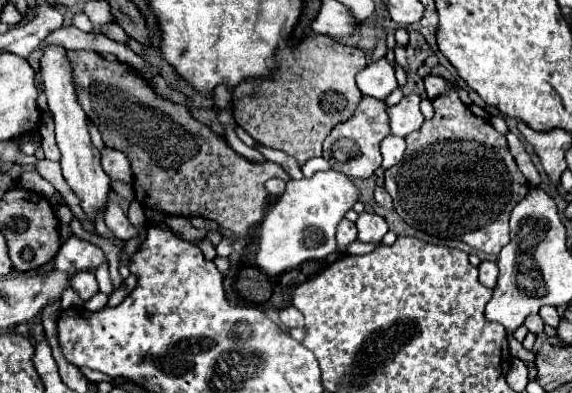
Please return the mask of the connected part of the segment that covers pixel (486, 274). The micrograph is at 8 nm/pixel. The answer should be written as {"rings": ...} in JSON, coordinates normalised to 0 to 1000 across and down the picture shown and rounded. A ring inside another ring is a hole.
{"rings":[[[850,662],[836,677],[836,687],[839,687],[839,723],[846,723],[853,733],[864,733],[867,712],[871,712],[871,677],[864,667]]]}

